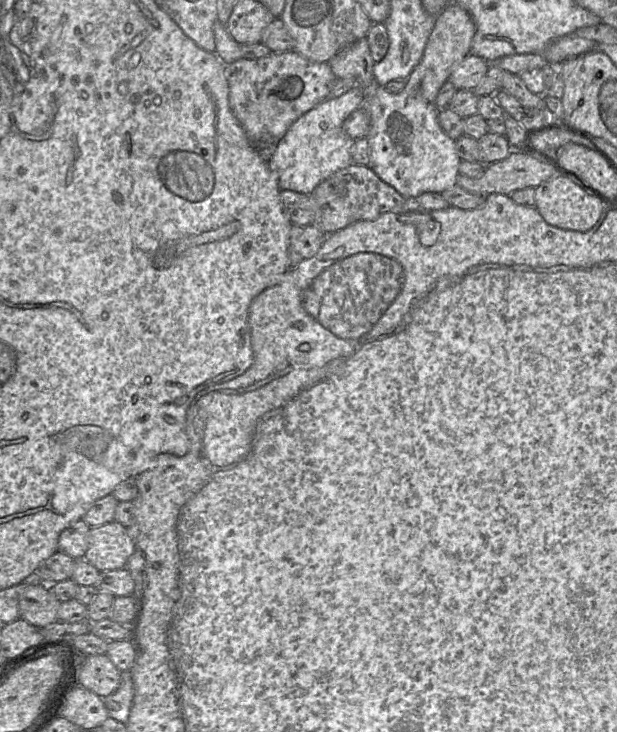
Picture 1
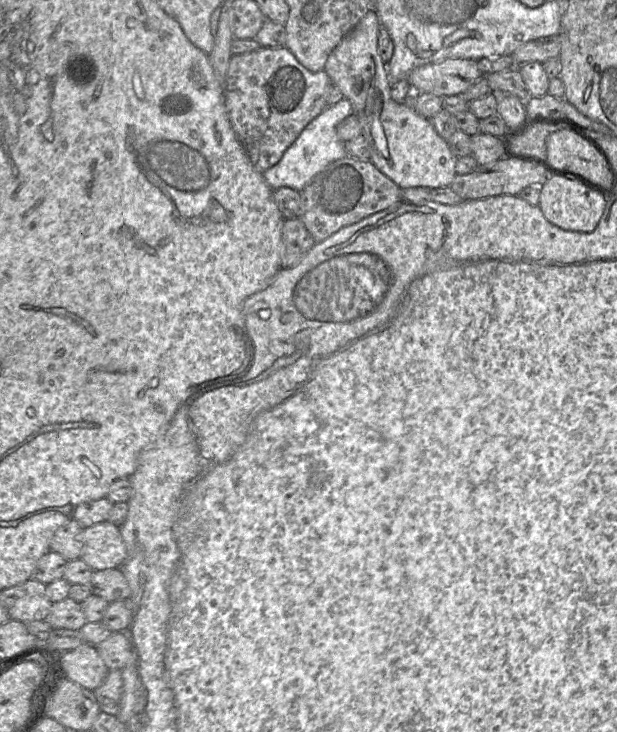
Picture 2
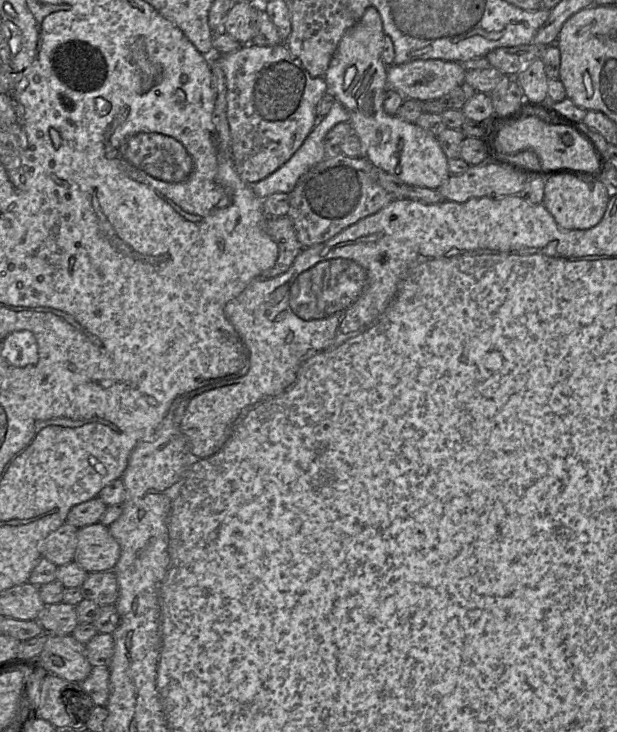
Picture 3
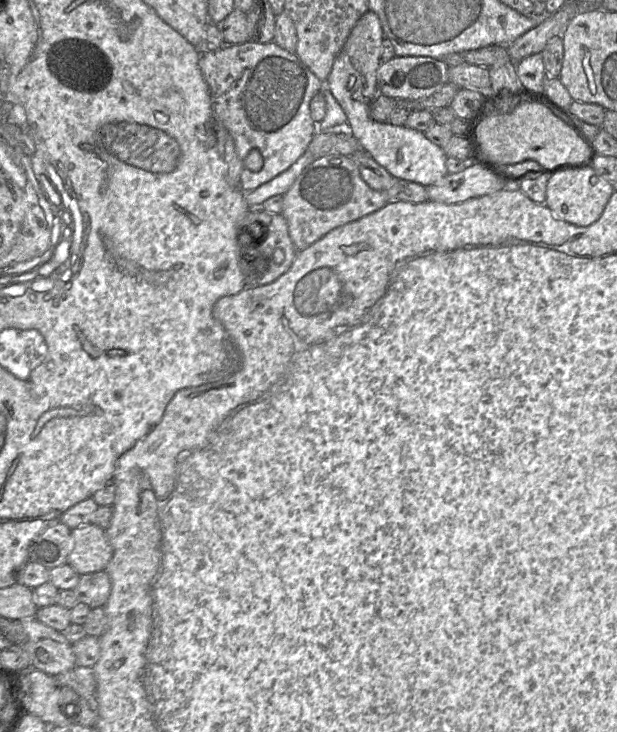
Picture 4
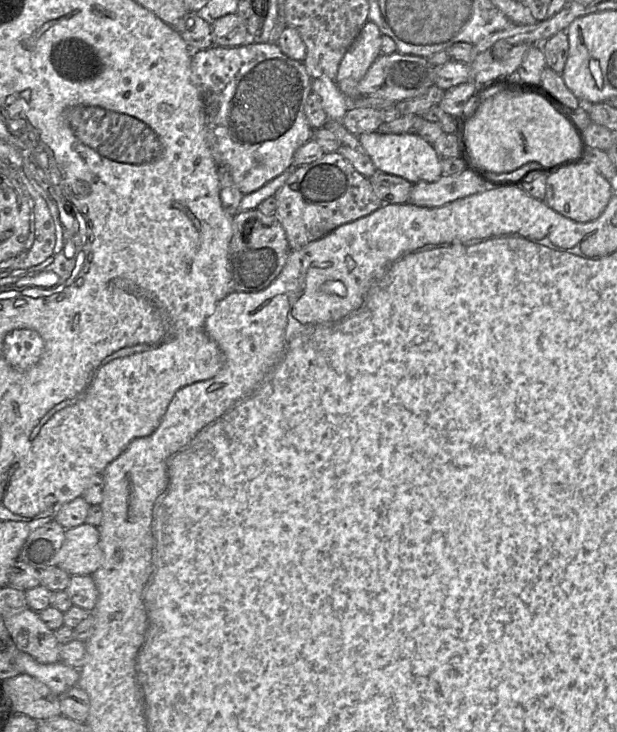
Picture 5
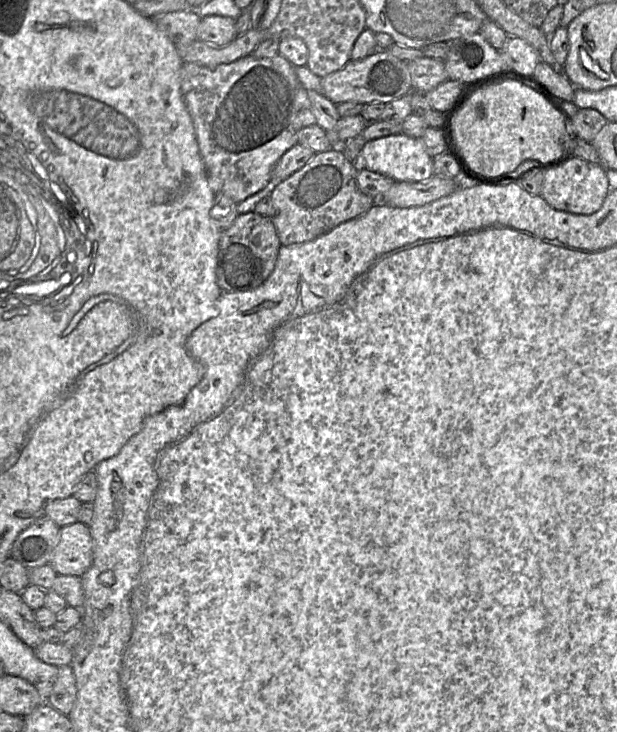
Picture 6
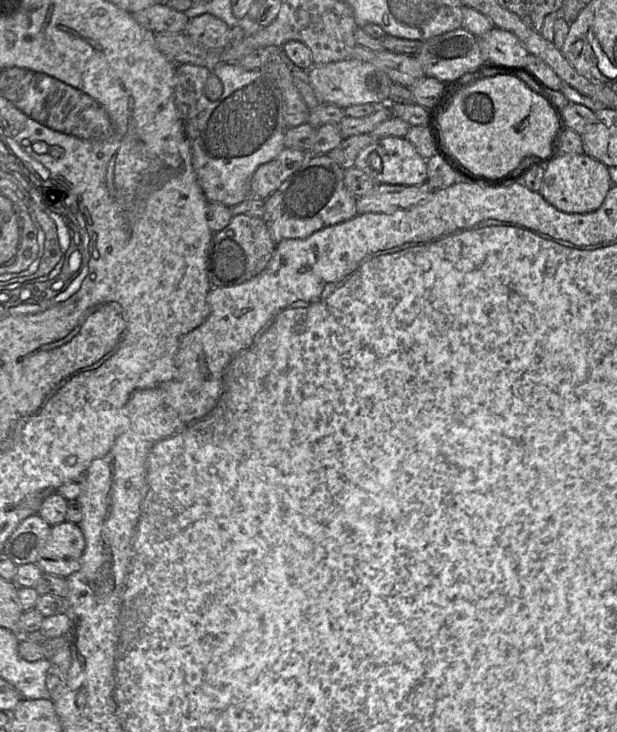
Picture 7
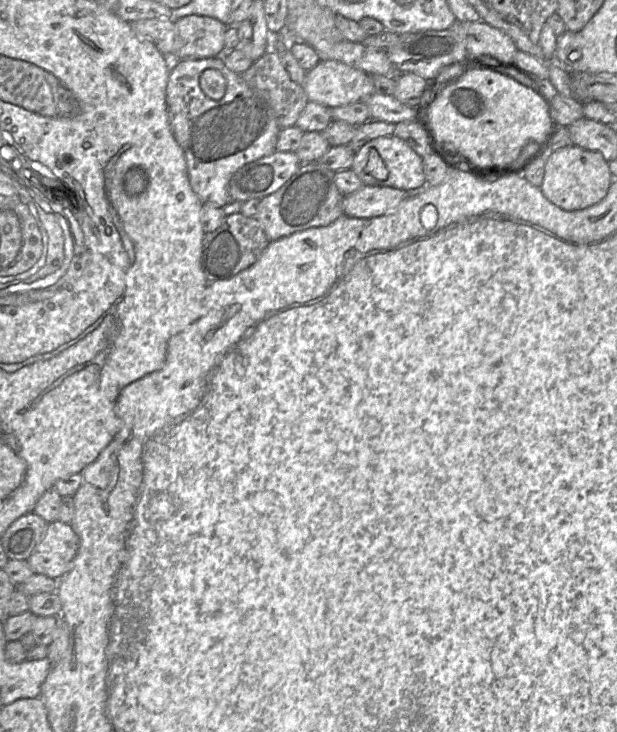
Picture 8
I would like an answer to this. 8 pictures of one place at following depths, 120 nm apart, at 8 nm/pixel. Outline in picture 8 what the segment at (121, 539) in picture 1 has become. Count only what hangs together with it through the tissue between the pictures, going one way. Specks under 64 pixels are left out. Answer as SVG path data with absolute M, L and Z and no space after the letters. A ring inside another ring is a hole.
M49 523L42 541L26 560L35 574L59 580L70 568L79 549L79 537L71 524Z

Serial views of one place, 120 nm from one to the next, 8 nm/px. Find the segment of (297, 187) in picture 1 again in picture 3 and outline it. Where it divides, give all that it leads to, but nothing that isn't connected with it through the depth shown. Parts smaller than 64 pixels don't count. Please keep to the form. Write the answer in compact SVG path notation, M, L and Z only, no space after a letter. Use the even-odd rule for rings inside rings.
M334 101L327 115L318 119L317 124L291 158L266 178L250 185L255 195L264 200L276 192L289 194L303 174L327 157L324 145L327 132L336 124L349 120L349 112L339 101Z

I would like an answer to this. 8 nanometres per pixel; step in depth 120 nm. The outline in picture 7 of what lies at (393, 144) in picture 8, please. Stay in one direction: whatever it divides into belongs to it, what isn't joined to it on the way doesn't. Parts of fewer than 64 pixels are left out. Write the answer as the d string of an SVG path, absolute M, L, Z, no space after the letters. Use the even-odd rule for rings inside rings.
M390 136L375 140L359 152L354 166L365 172L379 184L420 185L428 180L427 160L417 152L414 145L405 137Z

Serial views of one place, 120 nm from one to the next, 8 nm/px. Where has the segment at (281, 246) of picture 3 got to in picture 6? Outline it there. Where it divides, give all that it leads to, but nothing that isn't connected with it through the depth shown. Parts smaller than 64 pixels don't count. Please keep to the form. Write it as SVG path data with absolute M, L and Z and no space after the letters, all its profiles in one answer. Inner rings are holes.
M247 212L222 230L218 244L216 277L222 292L252 290L261 285L274 270L281 242L269 216Z

